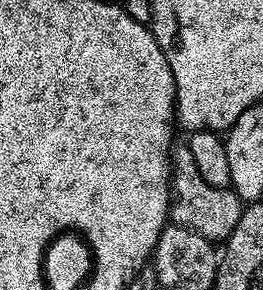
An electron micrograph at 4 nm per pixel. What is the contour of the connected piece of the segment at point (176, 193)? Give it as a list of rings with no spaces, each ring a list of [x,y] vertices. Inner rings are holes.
[[[186,143],[176,144],[171,150],[171,207],[169,217],[174,224],[181,227],[189,227],[189,231],[197,231],[197,235],[205,235],[205,239],[216,243],[226,242],[232,231],[237,227],[237,223],[241,219],[245,205],[239,200],[239,196],[235,190],[228,187],[226,189],[218,189],[213,187],[213,183],[205,183],[205,179],[201,179],[201,174],[197,172],[197,163],[193,163],[193,155],[189,151]]]

